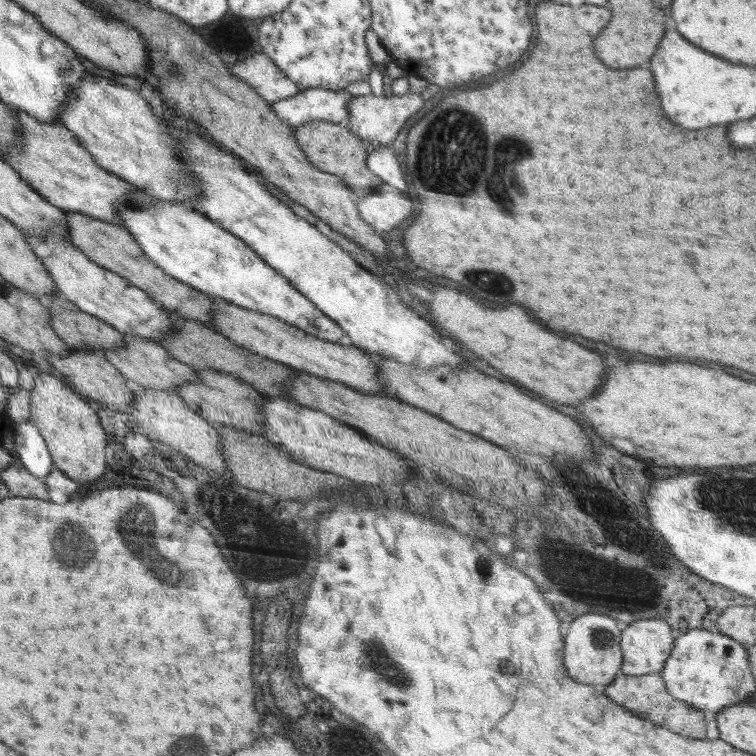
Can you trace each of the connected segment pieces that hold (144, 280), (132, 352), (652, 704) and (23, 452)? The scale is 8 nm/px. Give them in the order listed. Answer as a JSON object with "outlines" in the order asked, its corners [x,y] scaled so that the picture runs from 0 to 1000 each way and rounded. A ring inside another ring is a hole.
{"outlines":[[[[87,279],[90,283],[91,308],[94,320],[101,324],[116,341],[139,356],[147,357],[176,377],[187,381],[196,392],[214,406],[233,411],[238,419],[254,422],[270,427],[272,431],[280,429],[280,399],[272,388],[266,388],[258,381],[243,376],[241,372],[220,362],[210,352],[206,352],[190,336],[187,325],[177,317],[177,313],[159,298],[140,294],[124,287],[112,284],[103,279]]],[[[167,442],[163,444],[163,458],[155,463],[139,463],[140,476],[153,489],[159,491],[167,501],[181,505],[193,515],[212,515],[214,517],[231,519],[230,512],[238,512],[249,504],[262,504],[262,495],[251,484],[231,476],[225,467],[208,452],[193,450]]],[[[872,889],[857,890],[852,894],[819,892],[810,903],[796,913],[799,913],[799,918],[810,925],[812,930],[828,935],[828,938],[836,940],[839,946],[844,946],[848,951],[862,954],[894,971],[910,974],[915,978],[933,978],[934,975],[935,954],[933,944],[921,938],[921,935],[892,923],[882,914],[880,902]]],[[[45,558],[22,561],[20,587],[24,590],[25,611],[44,630],[60,635],[73,620],[71,604],[62,591],[61,579]]]]}

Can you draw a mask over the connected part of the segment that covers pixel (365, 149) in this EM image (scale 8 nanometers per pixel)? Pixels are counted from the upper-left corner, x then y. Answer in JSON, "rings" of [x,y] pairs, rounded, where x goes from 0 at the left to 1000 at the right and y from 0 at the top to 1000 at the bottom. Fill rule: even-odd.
{"rings":[[[419,159],[401,164],[392,168],[392,188],[397,197],[401,197],[405,210],[413,216],[413,220],[448,233],[474,262],[491,258],[492,251],[505,247],[509,242],[484,221],[489,193],[463,173],[454,161]],[[481,251],[489,251],[489,254],[481,254]]]}

